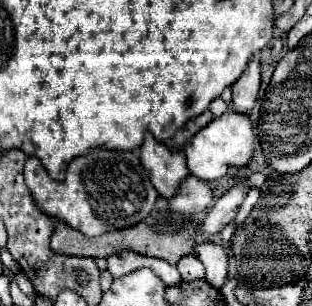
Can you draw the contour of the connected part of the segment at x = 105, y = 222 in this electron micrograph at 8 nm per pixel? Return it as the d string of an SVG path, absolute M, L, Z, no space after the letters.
M95 147L89 155L75 157L63 181L51 179L43 163L37 157L29 157L25 163L25 183L43 213L65 221L89 237L137 225L153 211L159 197L141 165L139 151L111 151L105 147Z

